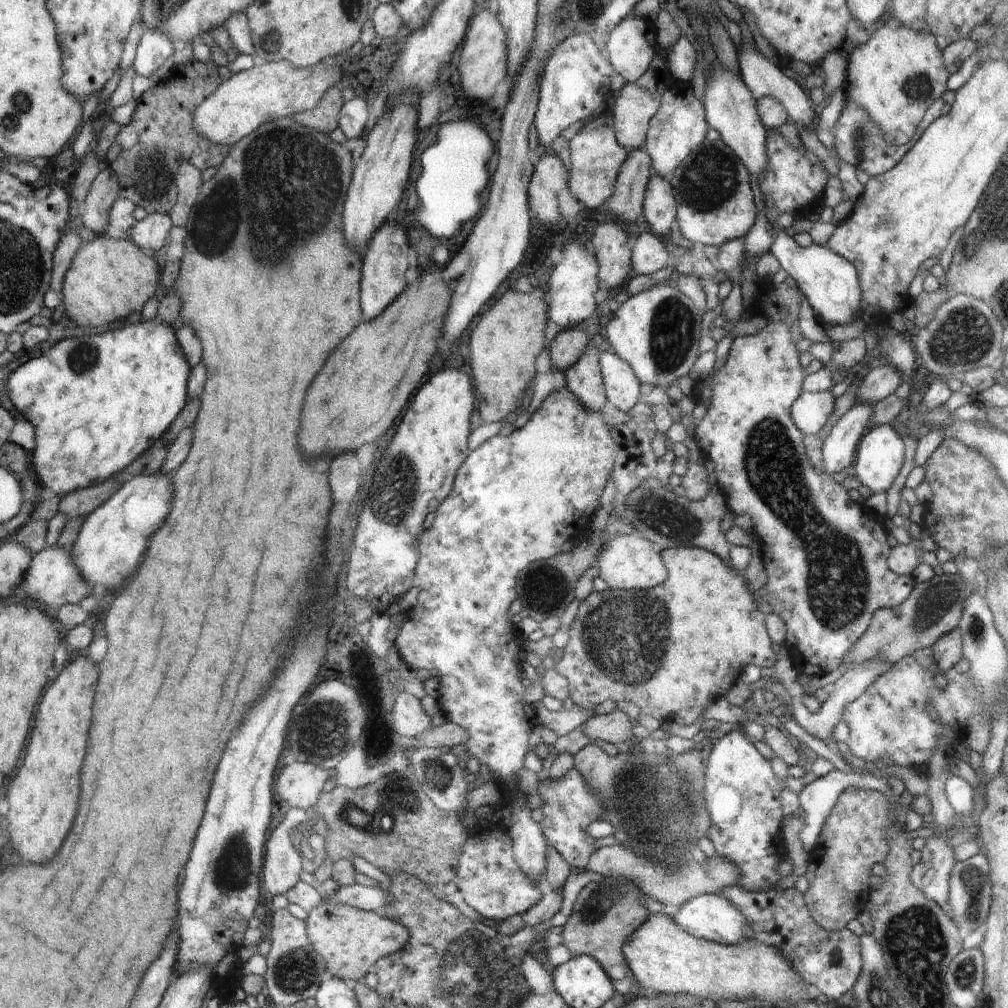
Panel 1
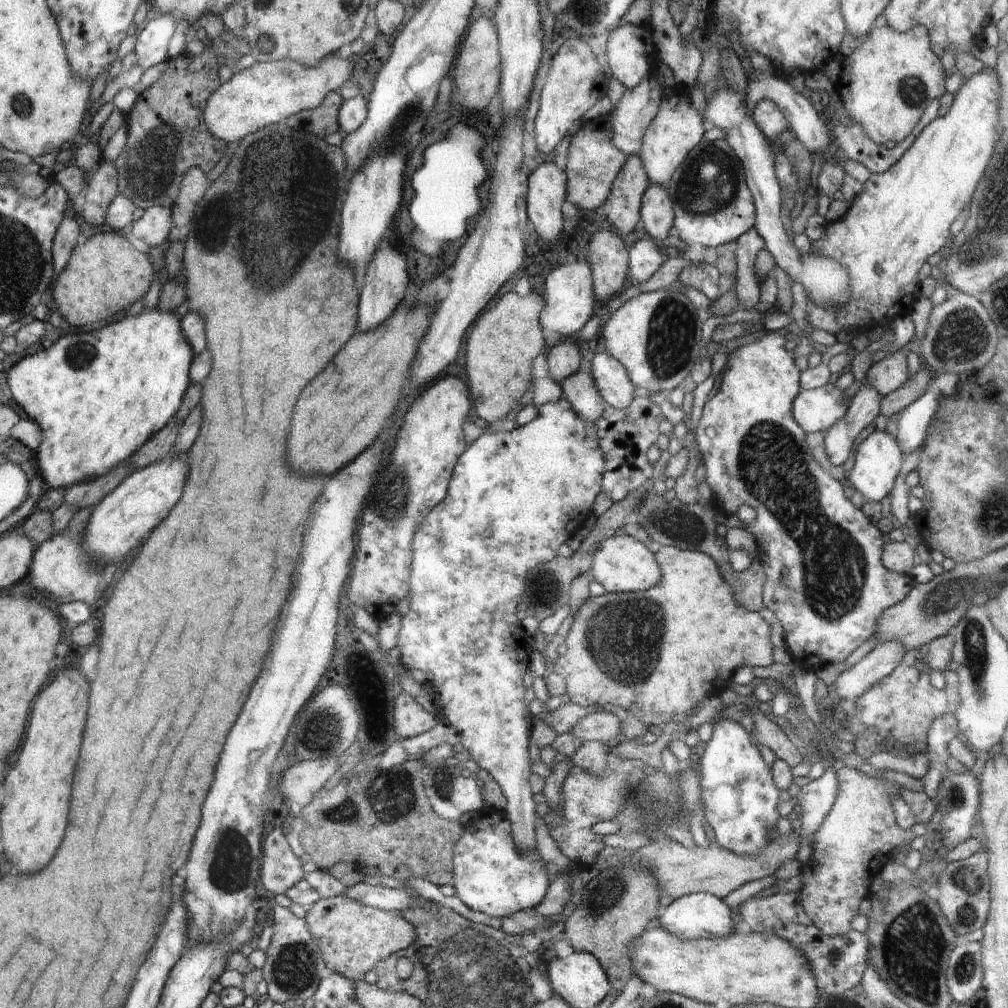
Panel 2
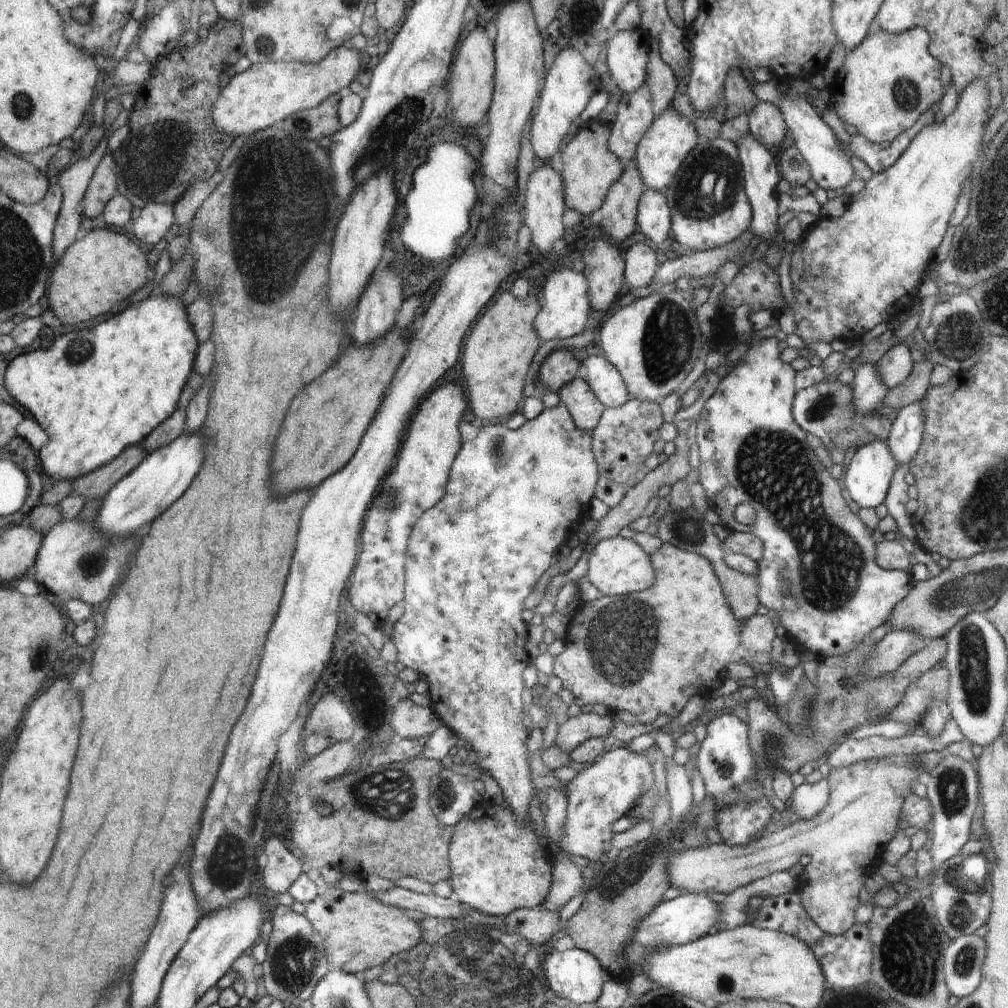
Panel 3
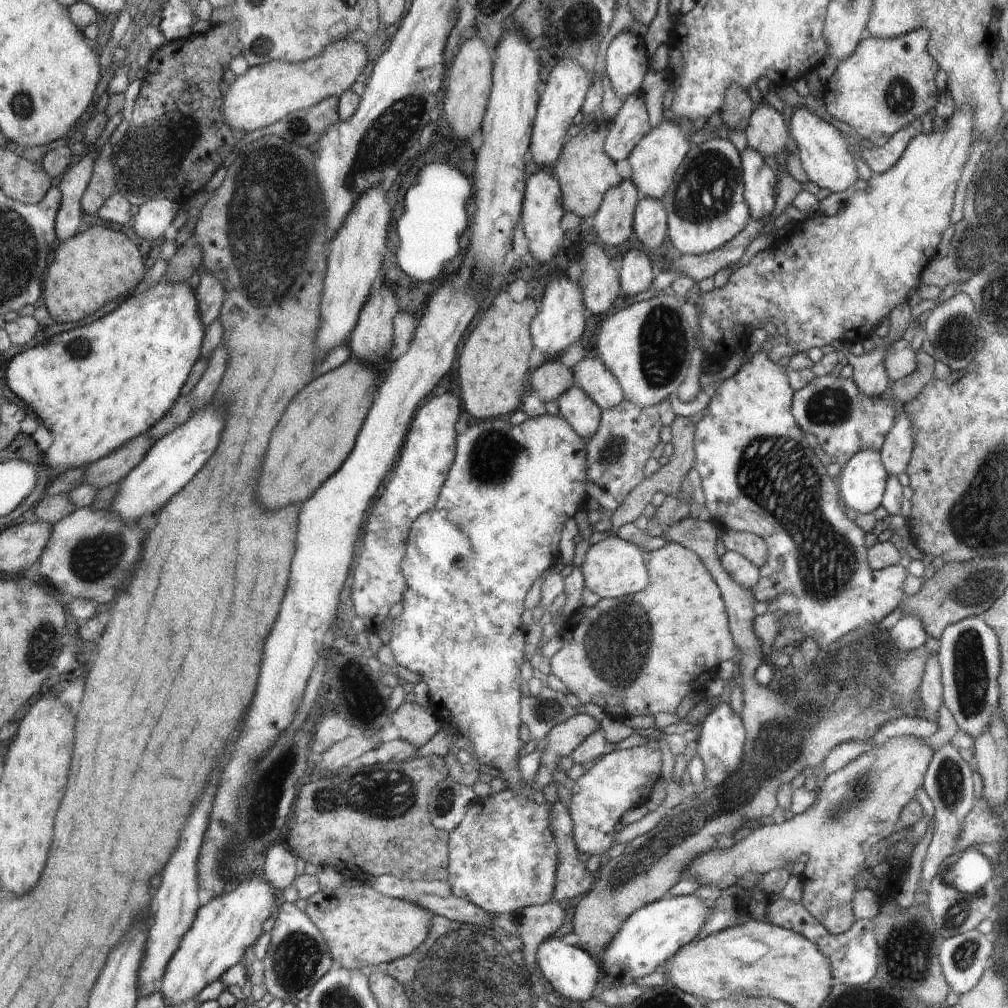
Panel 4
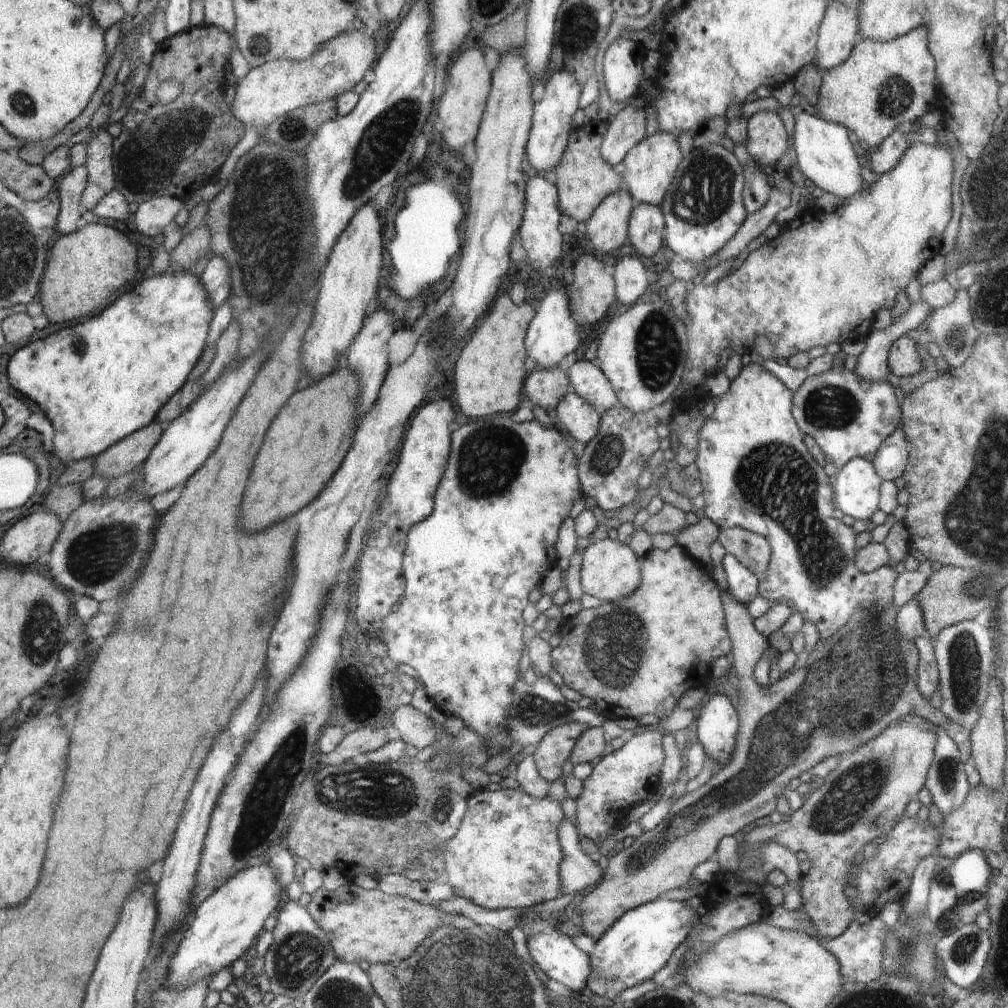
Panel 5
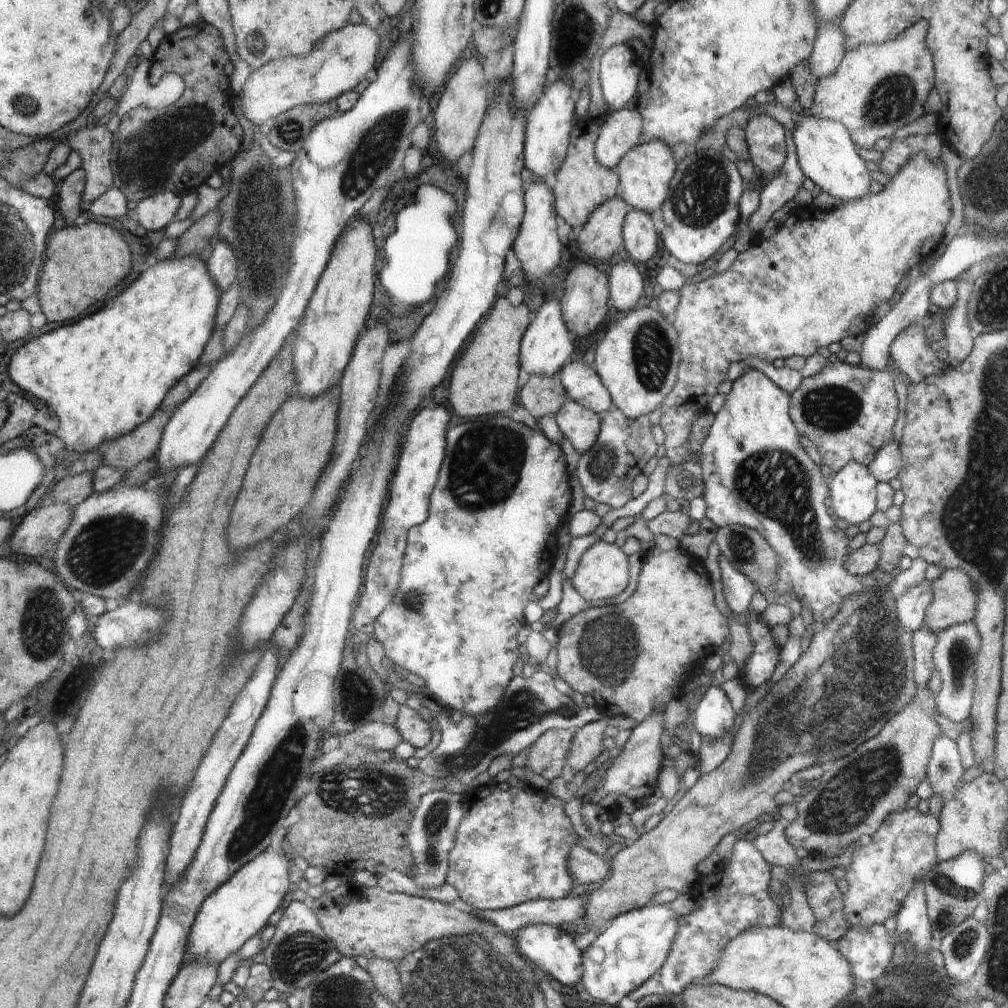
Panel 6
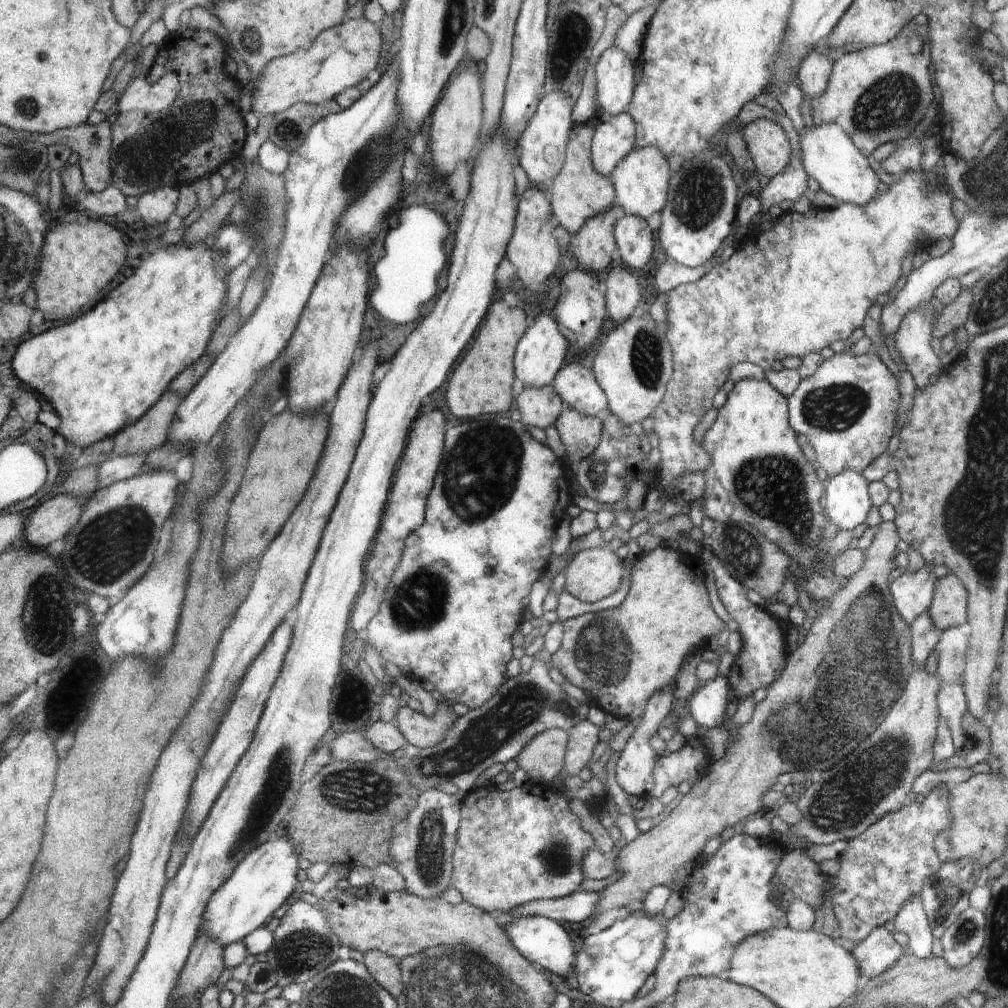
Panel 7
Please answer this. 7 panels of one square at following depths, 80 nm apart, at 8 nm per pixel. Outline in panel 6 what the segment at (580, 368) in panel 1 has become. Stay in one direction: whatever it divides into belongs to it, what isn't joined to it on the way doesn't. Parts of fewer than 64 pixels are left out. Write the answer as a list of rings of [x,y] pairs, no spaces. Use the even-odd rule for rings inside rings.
[[[568,397],[554,417],[557,422],[556,434],[568,438],[579,454],[586,452],[596,442],[600,418],[598,413],[582,403]]]

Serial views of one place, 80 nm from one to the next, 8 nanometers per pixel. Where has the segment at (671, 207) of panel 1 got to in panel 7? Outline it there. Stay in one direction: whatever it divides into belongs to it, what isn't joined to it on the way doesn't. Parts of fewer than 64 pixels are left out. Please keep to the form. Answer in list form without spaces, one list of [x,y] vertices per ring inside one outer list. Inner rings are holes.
[[[621,213],[615,222],[615,235],[625,268],[636,273],[650,260],[654,248],[654,234],[648,228],[646,219]]]

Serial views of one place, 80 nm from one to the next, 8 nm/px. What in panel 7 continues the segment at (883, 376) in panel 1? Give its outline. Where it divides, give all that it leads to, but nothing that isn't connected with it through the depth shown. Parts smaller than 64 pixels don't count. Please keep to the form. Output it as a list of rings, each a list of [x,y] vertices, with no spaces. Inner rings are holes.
[[[935,301],[907,312],[900,323],[899,329],[893,334],[896,350],[900,359],[915,378],[918,389],[923,389],[932,374],[944,370],[940,355],[931,347],[932,321],[938,310]]]

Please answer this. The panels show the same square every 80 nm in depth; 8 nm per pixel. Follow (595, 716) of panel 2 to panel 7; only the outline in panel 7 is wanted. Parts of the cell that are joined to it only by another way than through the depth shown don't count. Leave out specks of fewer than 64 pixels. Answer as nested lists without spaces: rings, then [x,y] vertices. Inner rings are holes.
[[[550,727],[537,734],[521,751],[518,758],[519,767],[532,778],[550,784],[558,778],[566,760],[567,731]]]

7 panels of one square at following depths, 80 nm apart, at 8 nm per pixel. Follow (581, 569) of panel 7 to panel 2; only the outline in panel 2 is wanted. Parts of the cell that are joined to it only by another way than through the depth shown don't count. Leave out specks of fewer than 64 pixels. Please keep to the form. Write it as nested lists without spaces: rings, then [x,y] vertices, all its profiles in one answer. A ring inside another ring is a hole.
[[[627,534],[614,535],[599,544],[589,573],[593,580],[602,584],[606,593],[645,591],[658,585],[663,576],[661,566],[654,560],[654,554],[642,544],[642,540]]]

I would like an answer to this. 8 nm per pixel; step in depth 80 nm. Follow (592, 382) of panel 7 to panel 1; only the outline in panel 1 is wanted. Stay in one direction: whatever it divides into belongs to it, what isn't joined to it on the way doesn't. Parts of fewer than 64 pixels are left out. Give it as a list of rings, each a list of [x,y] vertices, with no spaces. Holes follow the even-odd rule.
[[[600,351],[599,361],[607,402],[623,411],[634,408],[640,396],[640,381],[631,363],[626,362],[616,353],[607,351]]]

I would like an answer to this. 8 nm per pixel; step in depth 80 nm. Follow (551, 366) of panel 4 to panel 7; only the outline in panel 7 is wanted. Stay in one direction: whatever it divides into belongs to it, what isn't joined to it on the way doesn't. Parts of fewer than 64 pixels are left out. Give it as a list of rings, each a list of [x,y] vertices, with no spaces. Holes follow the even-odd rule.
[[[552,385],[524,387],[516,398],[523,424],[546,428],[554,425],[564,409],[564,400]]]

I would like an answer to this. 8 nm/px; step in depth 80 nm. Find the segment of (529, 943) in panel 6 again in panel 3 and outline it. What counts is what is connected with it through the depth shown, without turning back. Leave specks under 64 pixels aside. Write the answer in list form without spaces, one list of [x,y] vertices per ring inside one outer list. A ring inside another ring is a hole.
[[[576,947],[564,951],[554,948],[545,958],[543,967],[550,988],[554,990],[555,994],[560,996],[560,998],[569,1000],[572,1005],[578,1007],[580,1004],[597,1002],[600,996],[602,996],[607,975],[599,959],[588,951],[577,949]]]

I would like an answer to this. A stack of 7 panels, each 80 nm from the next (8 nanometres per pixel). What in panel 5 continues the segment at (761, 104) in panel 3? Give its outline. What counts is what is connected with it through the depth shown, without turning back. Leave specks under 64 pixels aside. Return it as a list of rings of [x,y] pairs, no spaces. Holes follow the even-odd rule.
[[[759,111],[747,119],[747,150],[760,166],[772,166],[788,154],[788,134],[782,119],[772,111]]]

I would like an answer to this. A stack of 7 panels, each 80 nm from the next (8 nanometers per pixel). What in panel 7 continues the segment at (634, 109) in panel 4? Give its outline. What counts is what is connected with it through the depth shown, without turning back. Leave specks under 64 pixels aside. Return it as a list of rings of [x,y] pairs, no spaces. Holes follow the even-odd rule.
[[[598,110],[586,124],[595,130],[591,142],[592,164],[601,175],[610,178],[619,162],[636,148],[636,121],[626,111],[612,116]]]

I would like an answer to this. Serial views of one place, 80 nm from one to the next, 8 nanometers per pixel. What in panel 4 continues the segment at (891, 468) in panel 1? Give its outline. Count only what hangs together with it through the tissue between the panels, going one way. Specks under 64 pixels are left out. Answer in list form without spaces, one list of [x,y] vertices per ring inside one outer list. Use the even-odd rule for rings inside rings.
[[[864,449],[857,452],[842,466],[839,475],[839,498],[845,509],[867,513],[881,505],[889,474],[880,451]]]

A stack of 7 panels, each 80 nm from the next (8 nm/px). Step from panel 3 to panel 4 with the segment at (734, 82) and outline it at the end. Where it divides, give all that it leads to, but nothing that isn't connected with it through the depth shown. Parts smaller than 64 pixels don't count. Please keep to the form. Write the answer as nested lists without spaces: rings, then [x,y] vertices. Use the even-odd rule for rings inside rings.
[[[732,83],[725,92],[721,117],[730,130],[746,128],[756,102],[748,95],[748,91]]]

